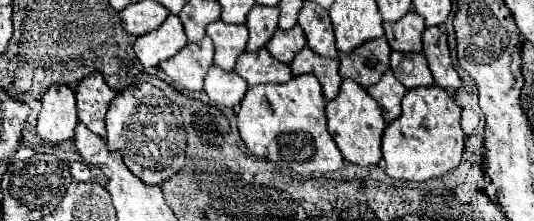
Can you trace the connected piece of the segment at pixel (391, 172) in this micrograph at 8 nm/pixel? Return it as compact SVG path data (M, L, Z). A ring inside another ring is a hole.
M438 85L414 87L402 99L402 115L396 121L388 123L382 135L382 157L386 161L384 171L388 177L404 179L404 181L426 181L432 177L440 177L460 163L464 149L462 141L464 141L464 133L460 129L460 107L454 103L454 99Z

